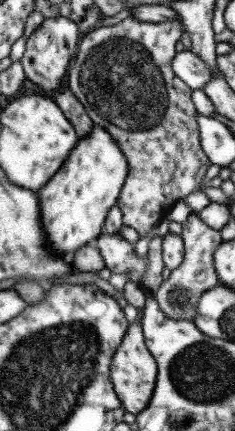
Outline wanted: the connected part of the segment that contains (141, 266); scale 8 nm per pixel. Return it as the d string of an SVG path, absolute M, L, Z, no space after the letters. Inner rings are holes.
M103 233L95 238L96 249L99 251L105 267L113 274L125 274L126 282L138 282L143 278L147 257L135 255L134 246L118 235Z

